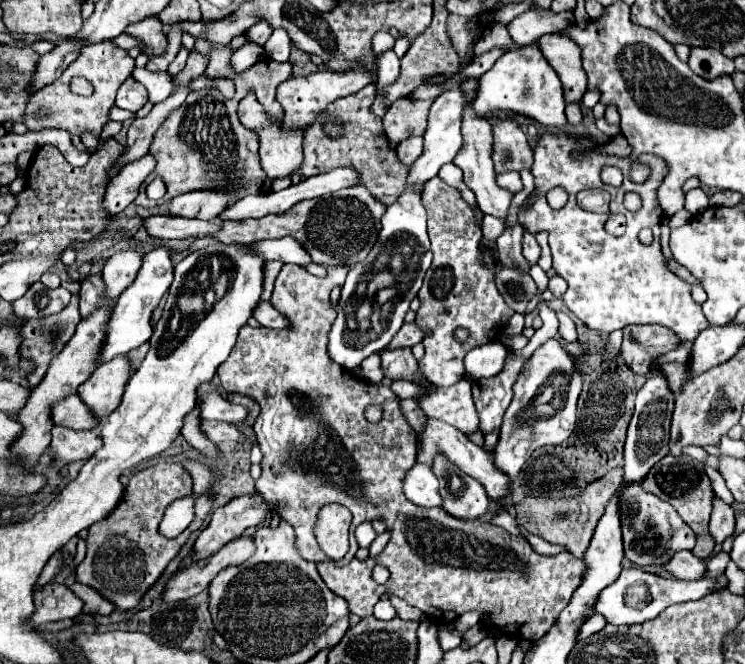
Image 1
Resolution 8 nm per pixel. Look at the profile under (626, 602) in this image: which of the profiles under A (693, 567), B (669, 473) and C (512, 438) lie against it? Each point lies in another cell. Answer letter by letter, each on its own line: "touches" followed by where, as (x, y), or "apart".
A: touches (688, 579)
B: apart
C: apart

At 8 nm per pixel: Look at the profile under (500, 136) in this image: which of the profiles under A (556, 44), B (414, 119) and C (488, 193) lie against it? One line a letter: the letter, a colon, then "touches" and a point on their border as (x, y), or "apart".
A: apart
B: apart
C: touches (491, 150)

